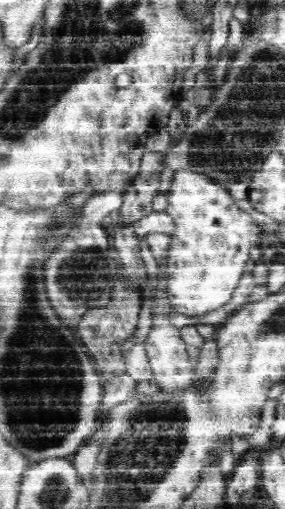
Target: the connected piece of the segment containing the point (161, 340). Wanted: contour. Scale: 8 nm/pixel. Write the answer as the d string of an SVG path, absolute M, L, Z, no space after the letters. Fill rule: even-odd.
M156 293L158 298L158 306L153 313L154 325L150 329L146 337L146 352L150 359L154 371L154 379L157 383L157 388L167 387L183 389L187 386L189 379L192 377L191 363L188 360L186 352L186 344L179 335L180 329L174 327L167 317L168 309L171 309L165 293ZM160 300L163 300L162 302Z

